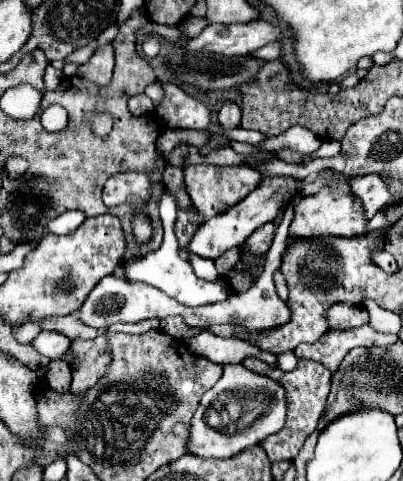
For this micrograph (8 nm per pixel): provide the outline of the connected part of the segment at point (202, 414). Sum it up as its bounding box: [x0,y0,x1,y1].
[185,365,285,459]

